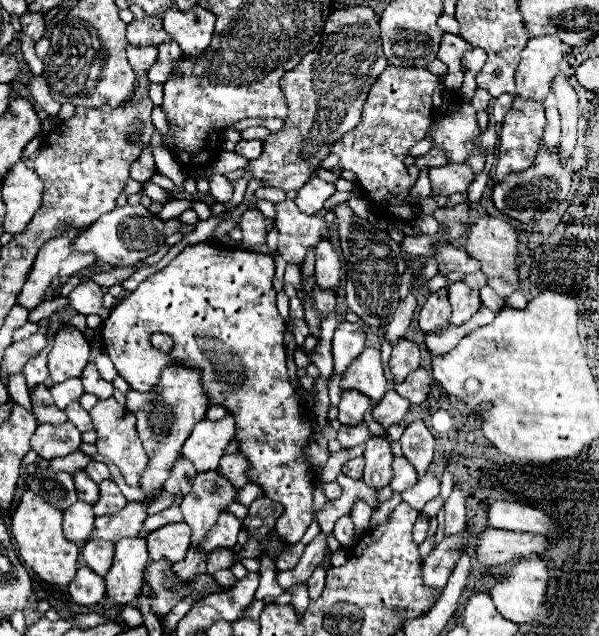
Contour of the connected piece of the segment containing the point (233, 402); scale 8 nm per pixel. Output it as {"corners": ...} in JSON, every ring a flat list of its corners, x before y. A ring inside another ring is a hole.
{"corners":[[217,242,187,246,175,260,169,262,169,266,141,282,135,292,127,294,111,310,103,322,101,336,103,348,113,360,119,376,123,376,137,392,151,392,157,388,161,370,169,364,201,370,201,382,205,394,209,396,209,404,223,406,237,422,237,452,245,452,245,456,249,456,249,482,257,482,265,498,277,500,285,506,285,512,277,520,273,532,285,544,295,544,303,538,311,524,313,486,317,482,317,474,311,472,311,464,305,456,305,448,313,436,313,428,309,424,311,418,291,386,285,366,283,336,287,324,275,306,275,290,271,284,273,274,275,262,271,256,227,248],[155,332,169,334,175,340,173,352,165,354,153,348,151,334]]}

